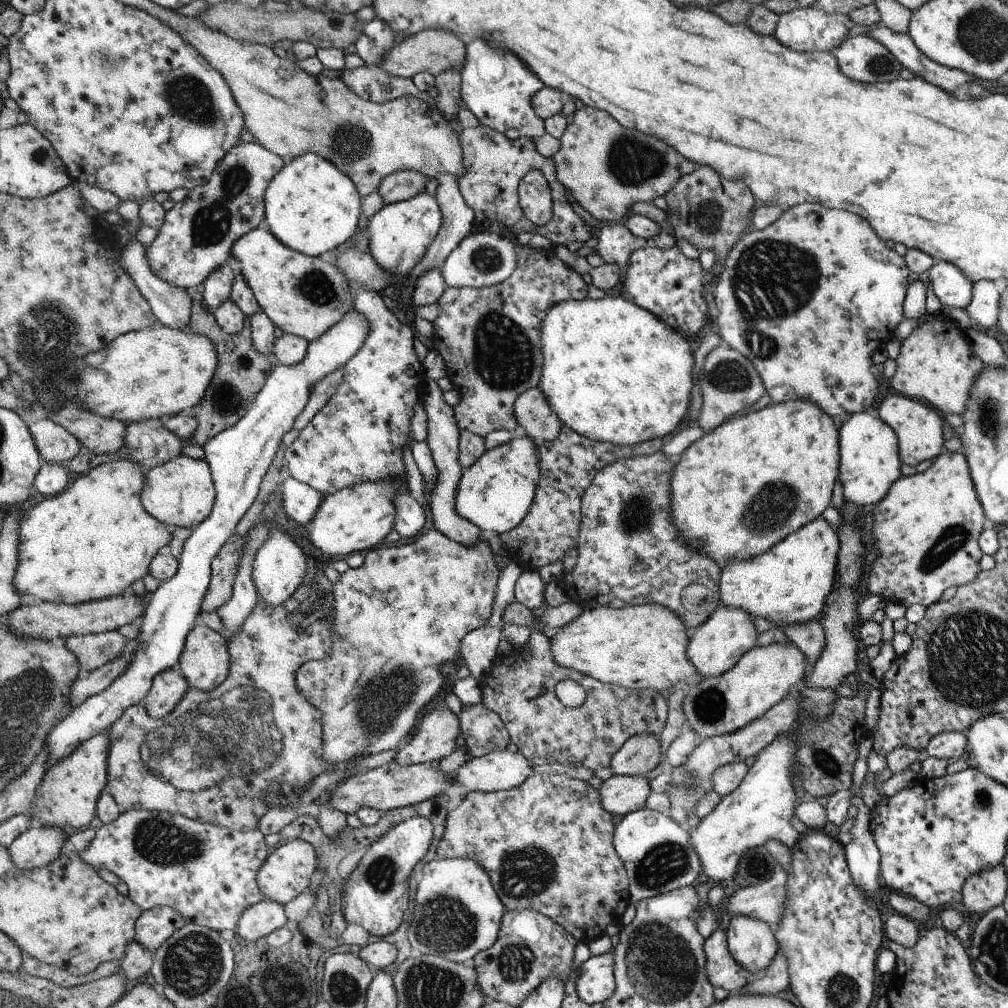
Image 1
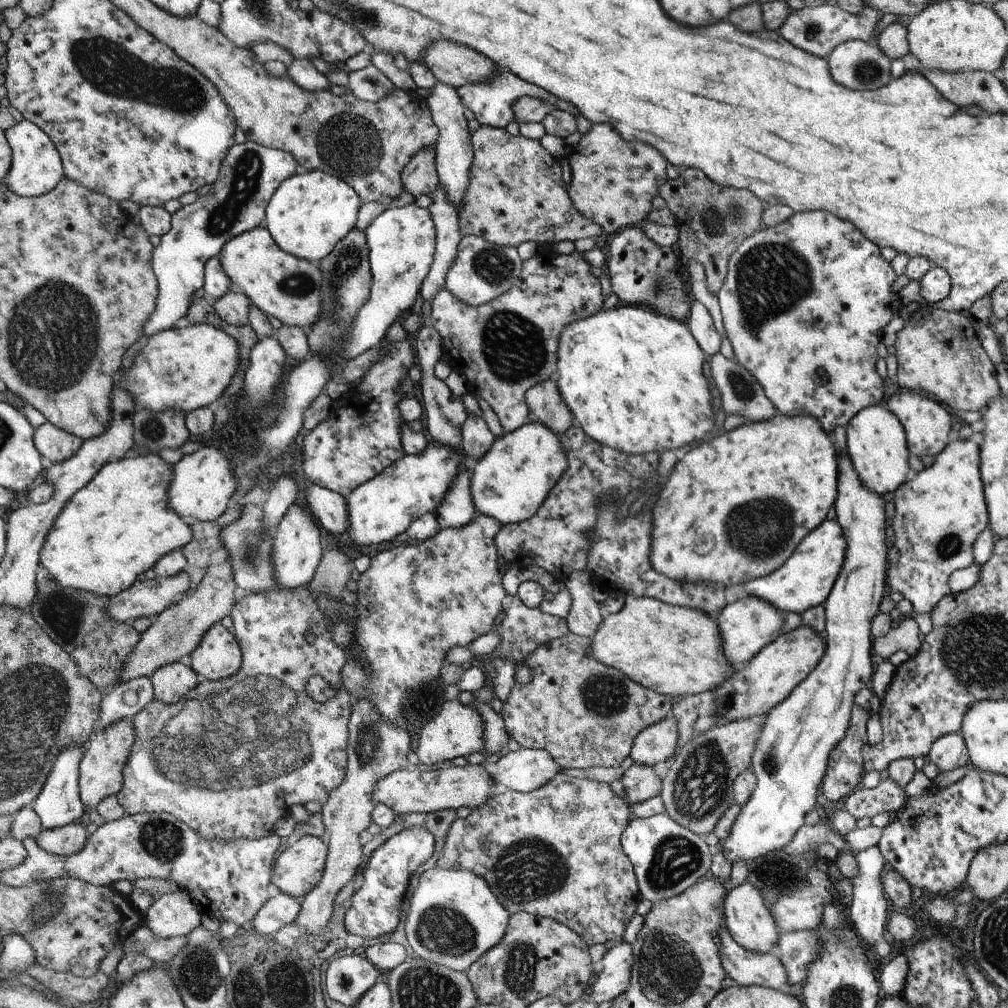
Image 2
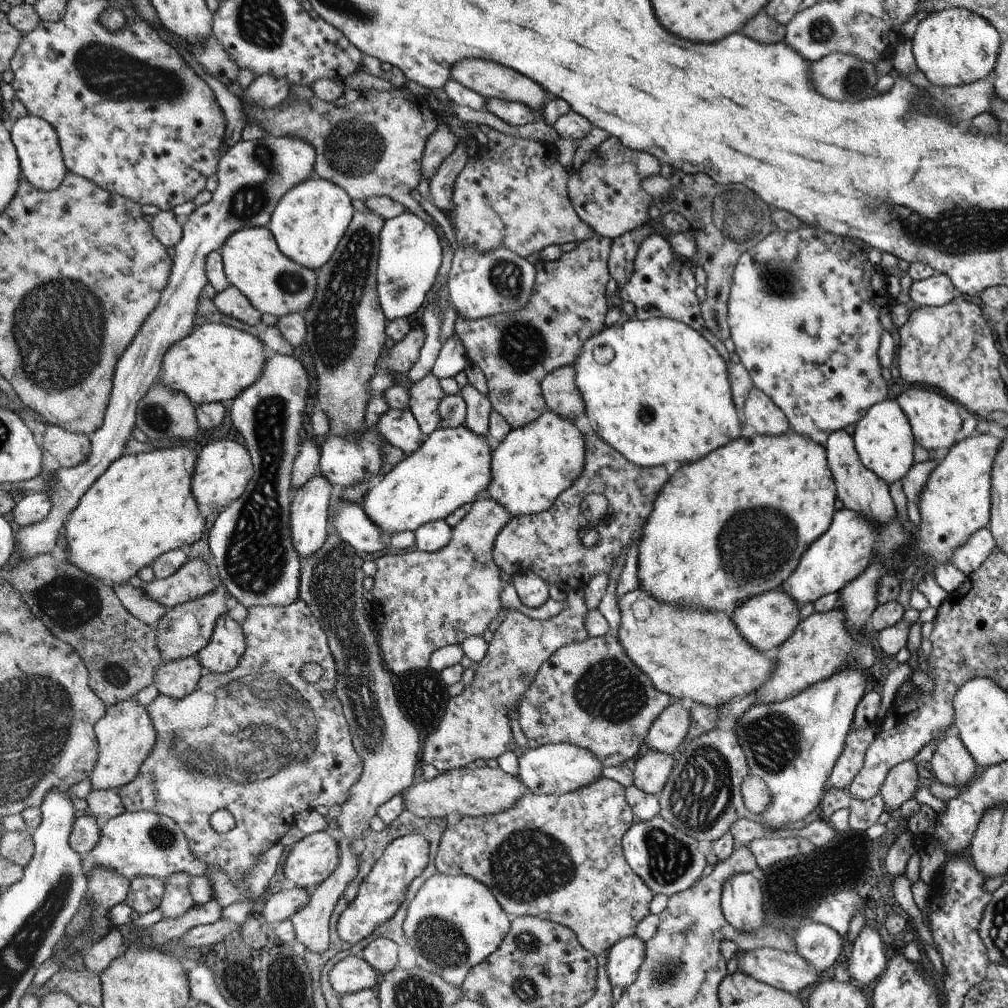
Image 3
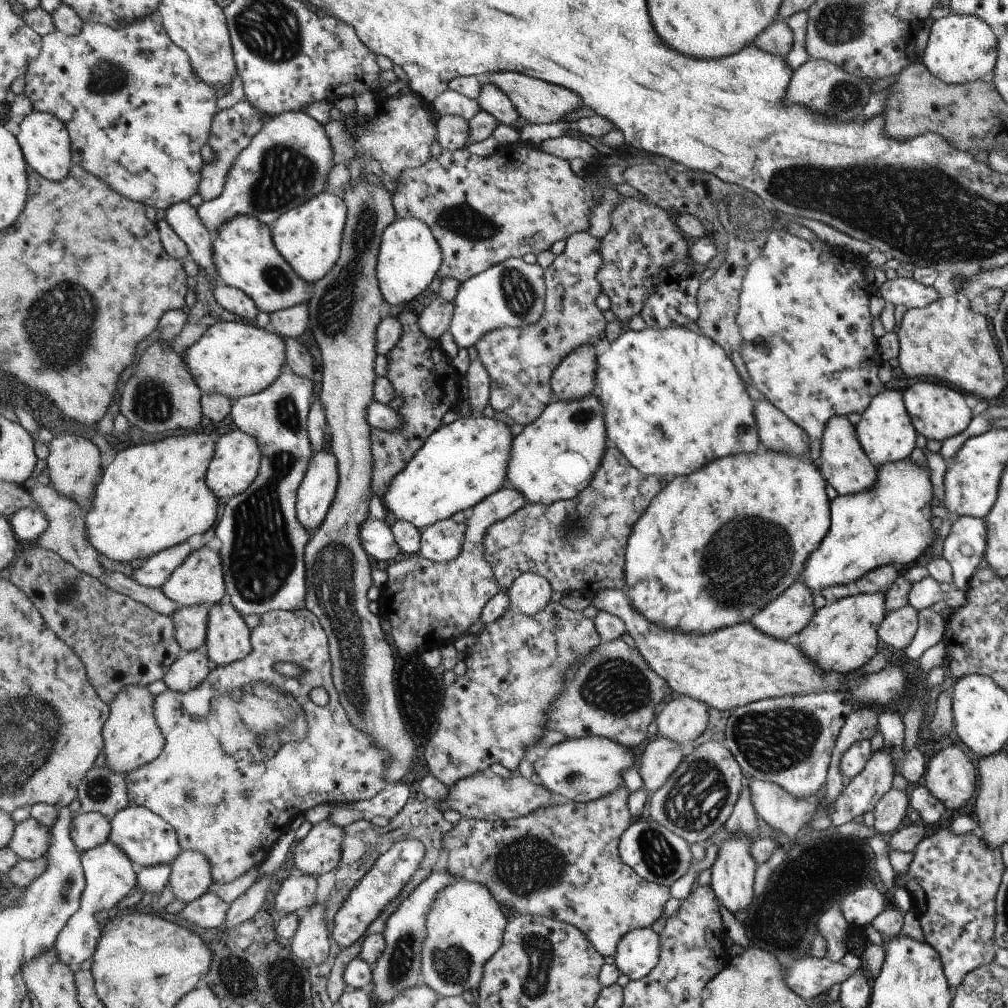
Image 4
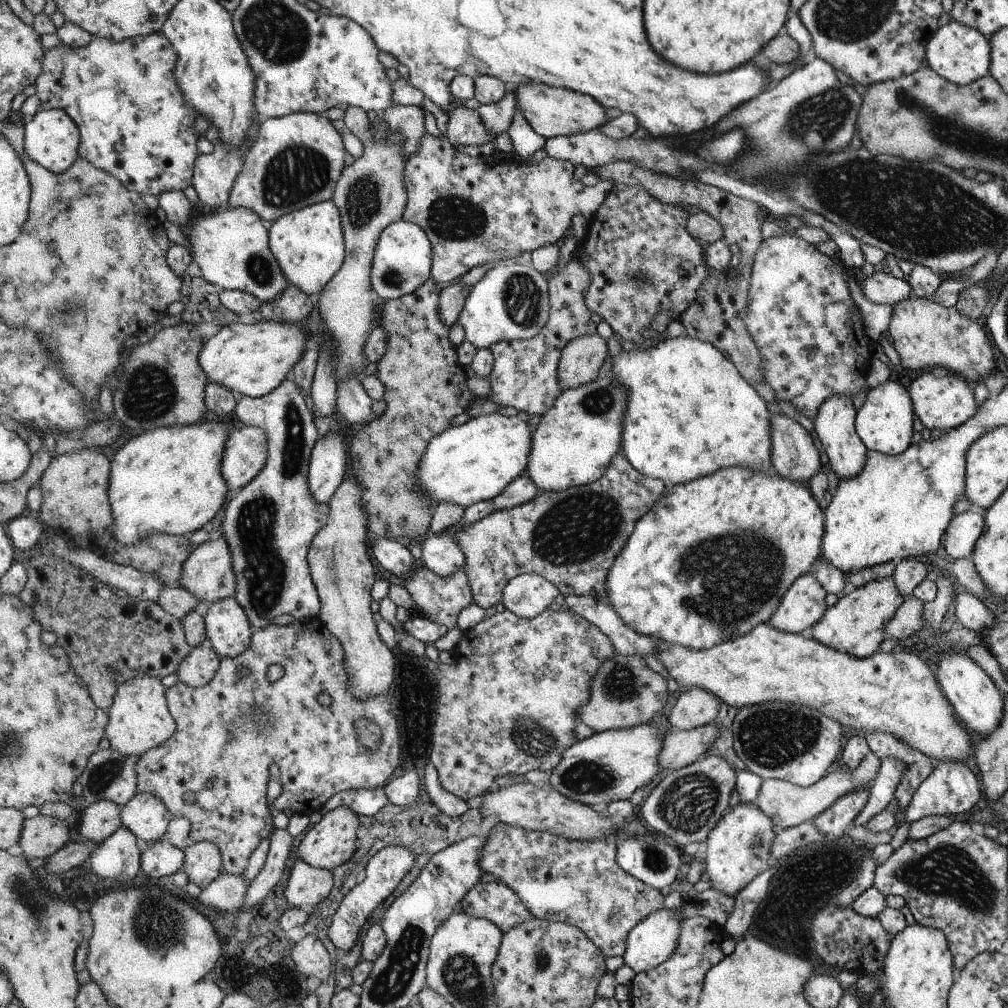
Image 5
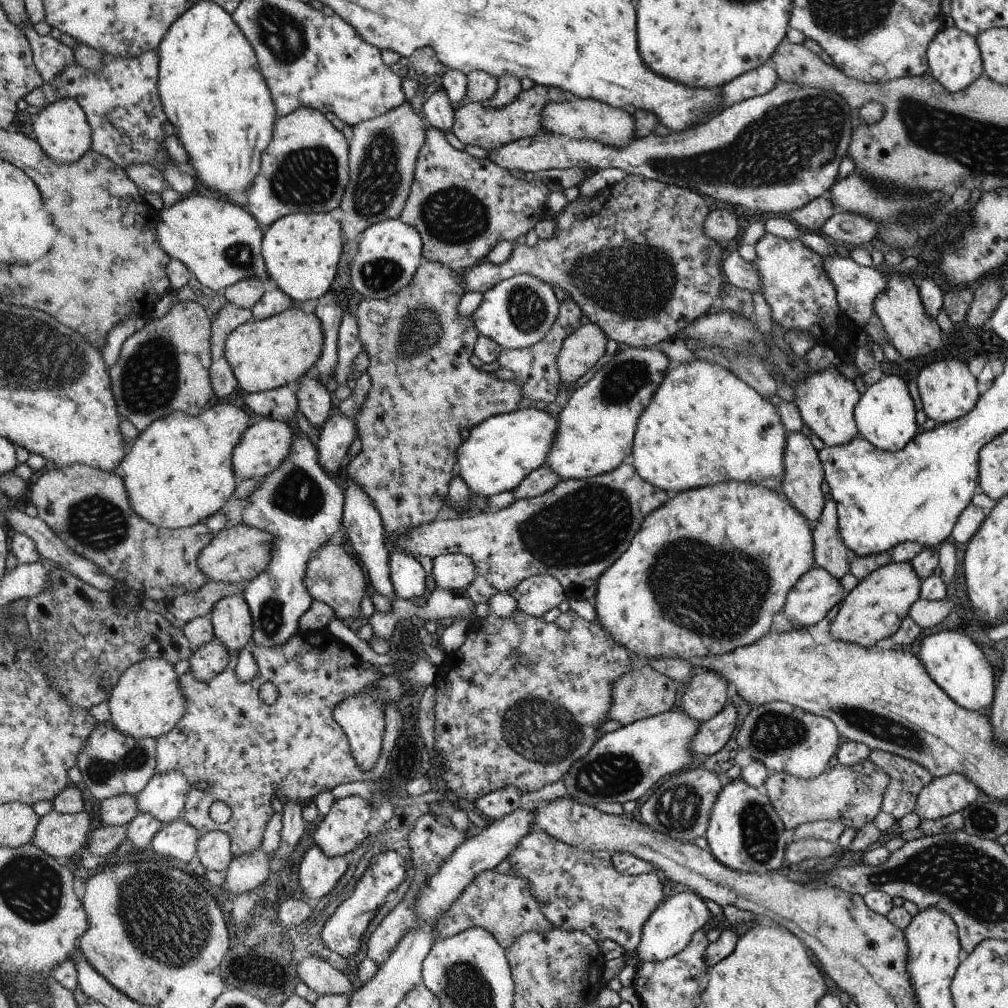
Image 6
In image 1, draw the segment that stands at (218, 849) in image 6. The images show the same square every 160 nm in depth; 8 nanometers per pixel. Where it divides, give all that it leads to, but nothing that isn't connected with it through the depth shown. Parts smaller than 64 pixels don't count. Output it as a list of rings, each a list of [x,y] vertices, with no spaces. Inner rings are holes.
[[[155,906],[145,910],[137,922],[137,936],[135,939],[141,942],[148,950],[156,951],[160,945],[164,945],[171,935],[188,924],[174,907]]]

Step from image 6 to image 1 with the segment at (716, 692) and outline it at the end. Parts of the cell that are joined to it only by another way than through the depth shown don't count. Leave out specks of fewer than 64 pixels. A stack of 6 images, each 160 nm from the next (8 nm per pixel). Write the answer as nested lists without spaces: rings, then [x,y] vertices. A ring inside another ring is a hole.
[[[652,733],[630,737],[611,762],[616,775],[642,775],[654,770],[660,762],[660,739]]]

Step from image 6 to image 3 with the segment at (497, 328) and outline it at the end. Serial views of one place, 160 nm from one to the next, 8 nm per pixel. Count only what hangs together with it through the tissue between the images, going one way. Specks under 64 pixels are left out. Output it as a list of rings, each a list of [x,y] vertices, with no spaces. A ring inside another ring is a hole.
[[[456,245],[452,247],[454,259],[447,287],[454,310],[460,317],[474,321],[502,313],[517,313],[529,305],[537,270],[526,258],[506,248],[479,253],[476,249],[460,249]],[[452,335],[442,346],[432,367],[431,374],[437,379],[454,377],[466,366],[467,350],[458,335]]]

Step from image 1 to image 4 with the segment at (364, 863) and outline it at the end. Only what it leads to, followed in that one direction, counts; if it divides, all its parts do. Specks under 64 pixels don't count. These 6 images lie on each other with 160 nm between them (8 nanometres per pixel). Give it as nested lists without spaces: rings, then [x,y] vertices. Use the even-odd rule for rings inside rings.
[[[414,838],[390,844],[386,851],[382,851],[372,868],[351,890],[346,902],[343,902],[342,908],[338,910],[337,917],[334,919],[332,936],[342,949],[352,946],[358,938],[362,938],[366,934],[368,926],[386,908],[386,904],[392,902],[394,898],[398,898],[398,894],[402,892],[404,885],[417,872],[424,855],[424,844]]]

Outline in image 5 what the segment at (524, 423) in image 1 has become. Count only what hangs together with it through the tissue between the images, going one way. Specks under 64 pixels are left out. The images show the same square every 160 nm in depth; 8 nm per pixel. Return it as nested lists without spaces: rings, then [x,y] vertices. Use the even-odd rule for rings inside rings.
[[[598,334],[574,338],[561,352],[558,382],[561,390],[584,386],[598,378],[598,370],[606,360],[608,348]]]

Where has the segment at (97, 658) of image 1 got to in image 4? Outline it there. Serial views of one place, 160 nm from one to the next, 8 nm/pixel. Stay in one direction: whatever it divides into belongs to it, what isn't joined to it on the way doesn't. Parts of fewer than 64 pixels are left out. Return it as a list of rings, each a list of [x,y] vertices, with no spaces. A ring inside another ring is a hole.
[[[40,545],[32,548],[24,546],[10,568],[13,570],[11,581],[32,598],[45,616],[47,627],[80,657],[90,684],[108,704],[116,700],[117,694],[128,685],[148,687],[153,682],[162,681],[173,662],[183,653],[171,616],[158,614],[129,595],[112,590],[94,575],[78,570],[73,563],[66,562],[50,549]]]

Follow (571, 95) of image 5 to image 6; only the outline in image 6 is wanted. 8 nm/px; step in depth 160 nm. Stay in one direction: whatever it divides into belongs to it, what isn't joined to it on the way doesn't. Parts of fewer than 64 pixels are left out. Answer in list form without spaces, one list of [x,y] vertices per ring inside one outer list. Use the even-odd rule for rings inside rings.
[[[563,97],[558,102],[550,102],[542,108],[542,128],[546,133],[566,136],[567,139],[596,140],[606,146],[624,148],[635,138],[634,118],[624,109],[609,106],[608,104],[590,98]]]

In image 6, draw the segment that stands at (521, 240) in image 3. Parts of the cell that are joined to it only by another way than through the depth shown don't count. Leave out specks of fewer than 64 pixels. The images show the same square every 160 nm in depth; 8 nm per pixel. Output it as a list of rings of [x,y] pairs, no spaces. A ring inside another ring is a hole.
[[[428,126],[426,142],[422,144],[420,157],[417,159],[412,195],[399,219],[421,232],[424,258],[428,262],[440,262],[442,266],[462,275],[489,256],[488,252],[496,247],[494,240],[518,243],[520,236],[524,236],[530,228],[535,228],[538,206],[546,202],[546,196],[548,188],[538,178],[534,177],[530,182],[525,179],[516,180],[506,168],[497,166],[489,159],[474,158],[468,152],[452,148],[442,130]]]

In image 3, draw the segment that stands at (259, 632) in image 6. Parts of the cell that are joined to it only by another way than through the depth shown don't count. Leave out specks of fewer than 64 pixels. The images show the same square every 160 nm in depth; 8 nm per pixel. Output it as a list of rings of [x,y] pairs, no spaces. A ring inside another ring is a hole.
[[[275,353],[267,358],[263,376],[228,404],[230,418],[242,434],[244,445],[253,459],[254,474],[247,489],[233,500],[221,513],[218,512],[210,532],[209,547],[215,558],[218,574],[227,592],[247,609],[258,605],[292,605],[300,598],[302,558],[291,537],[291,510],[293,496],[293,470],[300,454],[302,410],[308,400],[308,374],[293,356]]]

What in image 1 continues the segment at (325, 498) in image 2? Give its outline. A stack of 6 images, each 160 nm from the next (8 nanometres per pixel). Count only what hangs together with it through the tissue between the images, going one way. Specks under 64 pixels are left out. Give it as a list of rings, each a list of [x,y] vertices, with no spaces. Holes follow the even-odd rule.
[[[294,478],[281,483],[280,487],[286,514],[292,520],[308,526],[317,514],[324,494],[309,484],[300,482]]]

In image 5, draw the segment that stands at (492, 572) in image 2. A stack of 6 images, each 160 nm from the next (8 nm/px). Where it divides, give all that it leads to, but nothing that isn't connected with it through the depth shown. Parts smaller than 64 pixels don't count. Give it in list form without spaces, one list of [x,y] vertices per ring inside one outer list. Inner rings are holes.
[[[523,474],[521,477],[517,477],[509,486],[506,486],[506,489],[502,490],[498,497],[490,500],[494,504],[492,513],[525,505],[533,501],[539,494],[538,487],[534,486],[534,482]],[[466,564],[462,568],[458,568],[450,576],[438,576],[434,570],[426,568],[426,566],[414,565],[412,570],[408,574],[402,575],[399,580],[402,581],[401,586],[404,586],[416,606],[415,611],[410,612],[410,617],[412,619],[427,619],[430,622],[442,624],[442,626],[448,628],[448,631],[456,627],[458,628],[458,614],[466,606],[476,604],[473,587],[470,586],[468,566]]]

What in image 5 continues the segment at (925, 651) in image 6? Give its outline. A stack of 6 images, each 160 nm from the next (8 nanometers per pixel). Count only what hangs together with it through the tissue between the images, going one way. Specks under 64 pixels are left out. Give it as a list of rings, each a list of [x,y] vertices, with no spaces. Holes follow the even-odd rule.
[[[951,649],[949,653],[944,653],[938,664],[937,680],[942,686],[942,692],[945,694],[946,700],[953,706],[954,712],[957,714],[957,719],[960,724],[973,736],[974,741],[984,740],[986,736],[994,734],[994,730],[998,730],[998,724],[1002,722],[1004,716],[1004,695],[998,691],[991,678],[971,660],[965,652],[957,652],[956,649]]]

